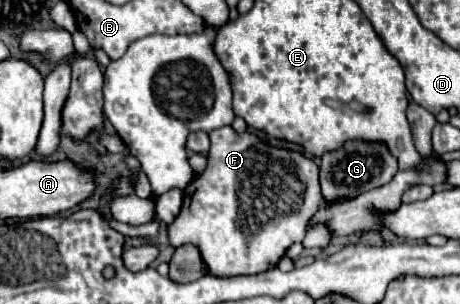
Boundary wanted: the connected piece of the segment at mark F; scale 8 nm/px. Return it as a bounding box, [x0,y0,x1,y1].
[169,126,321,276]

